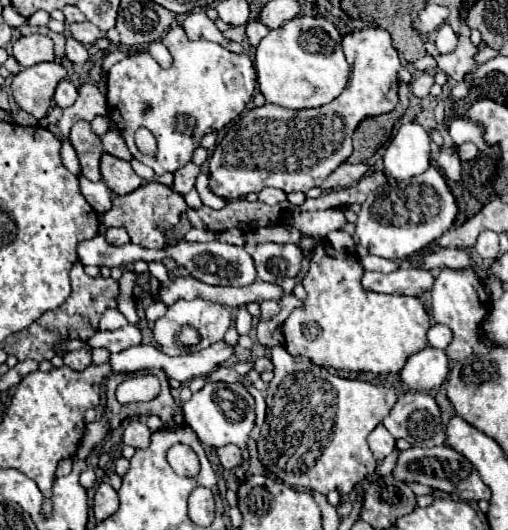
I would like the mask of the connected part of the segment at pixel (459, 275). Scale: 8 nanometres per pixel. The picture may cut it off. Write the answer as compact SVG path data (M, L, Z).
M472 266L462 268L462 270L444 268L436 276L436 282L434 282L430 294L432 294L432 318L434 318L434 322L446 324L454 332L454 338L452 338L450 346L446 348L446 354L450 360L464 360L472 354L486 354L492 348L478 334L480 322L486 318L486 314L490 310L490 296L486 294L482 280L476 276Z

